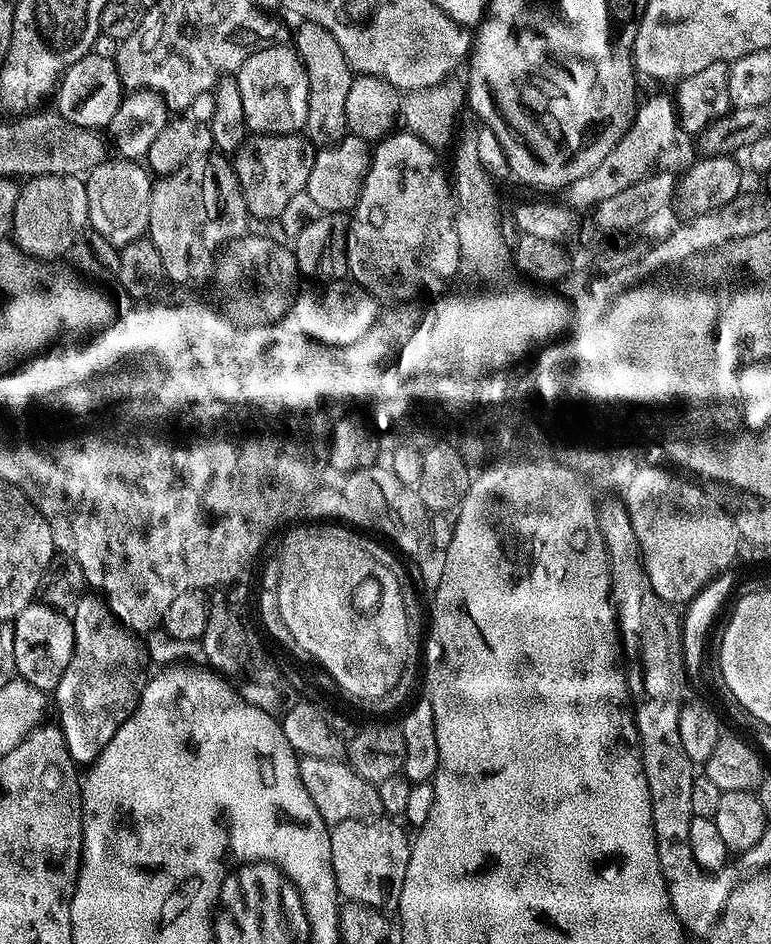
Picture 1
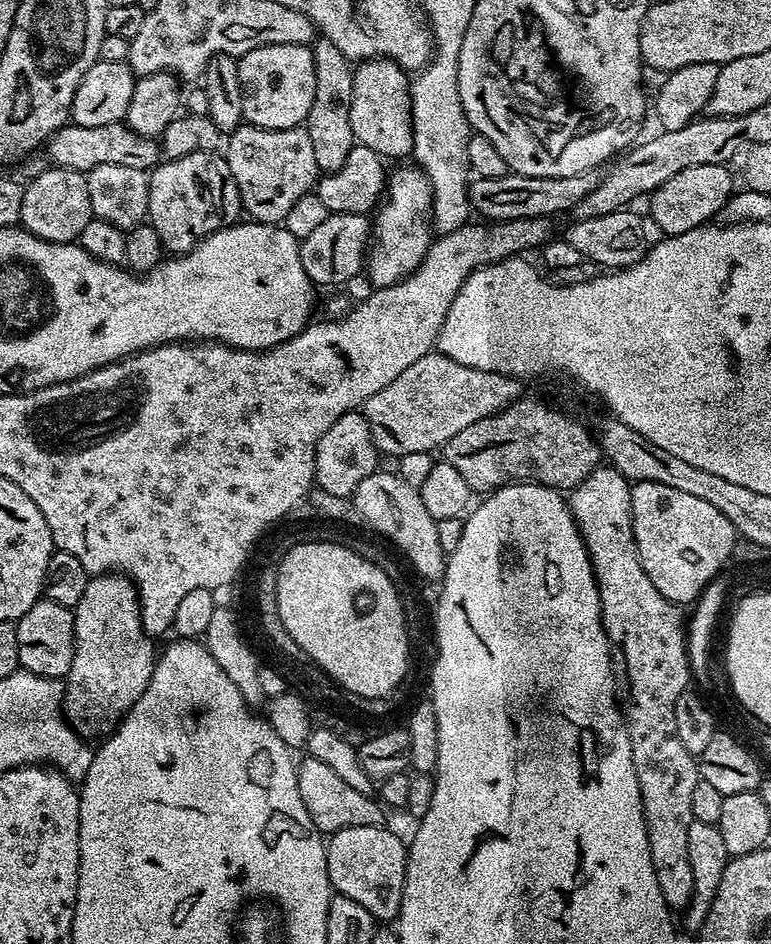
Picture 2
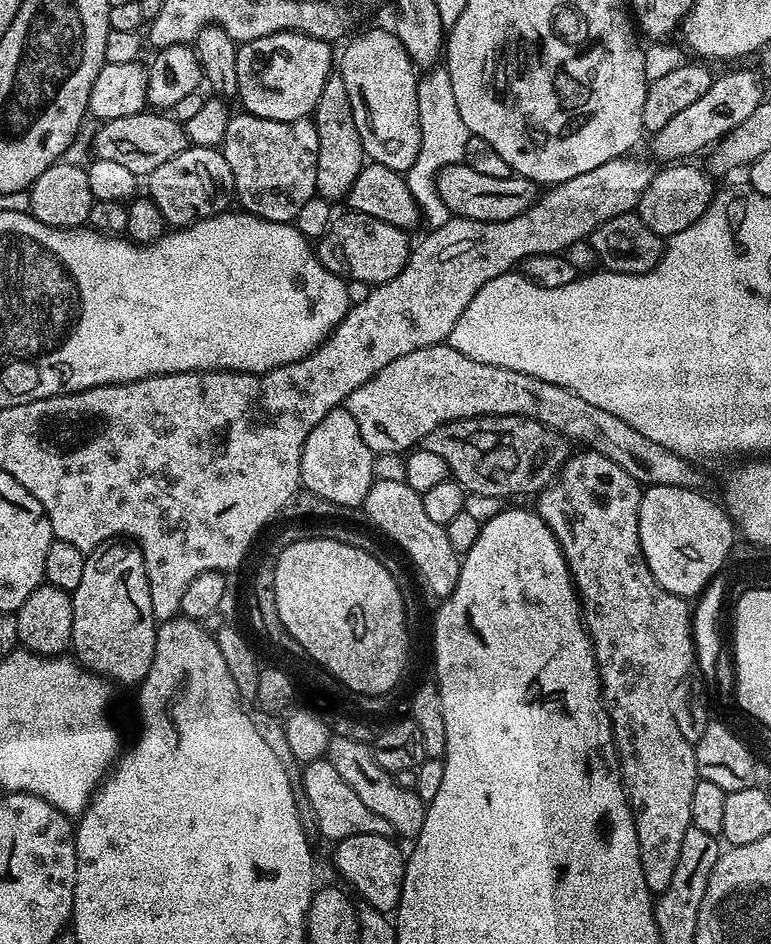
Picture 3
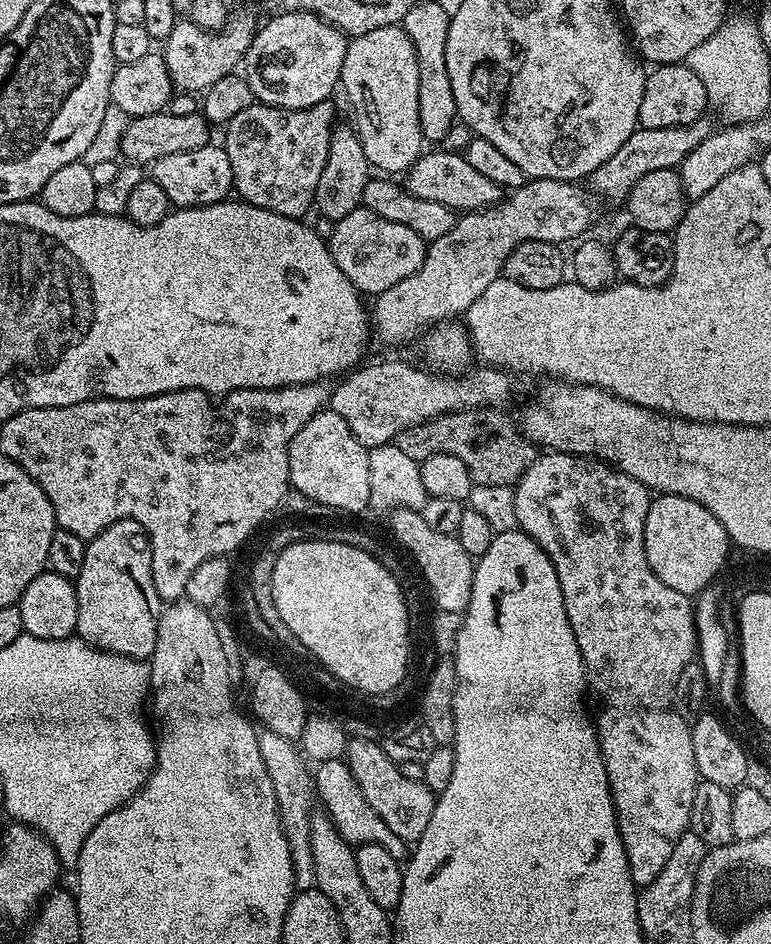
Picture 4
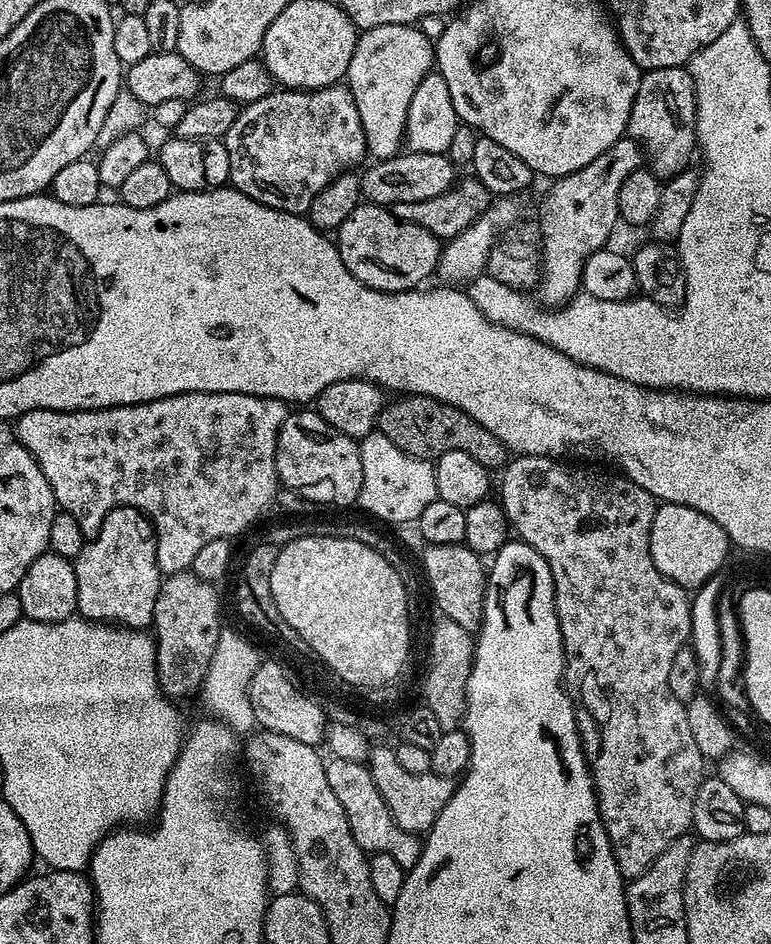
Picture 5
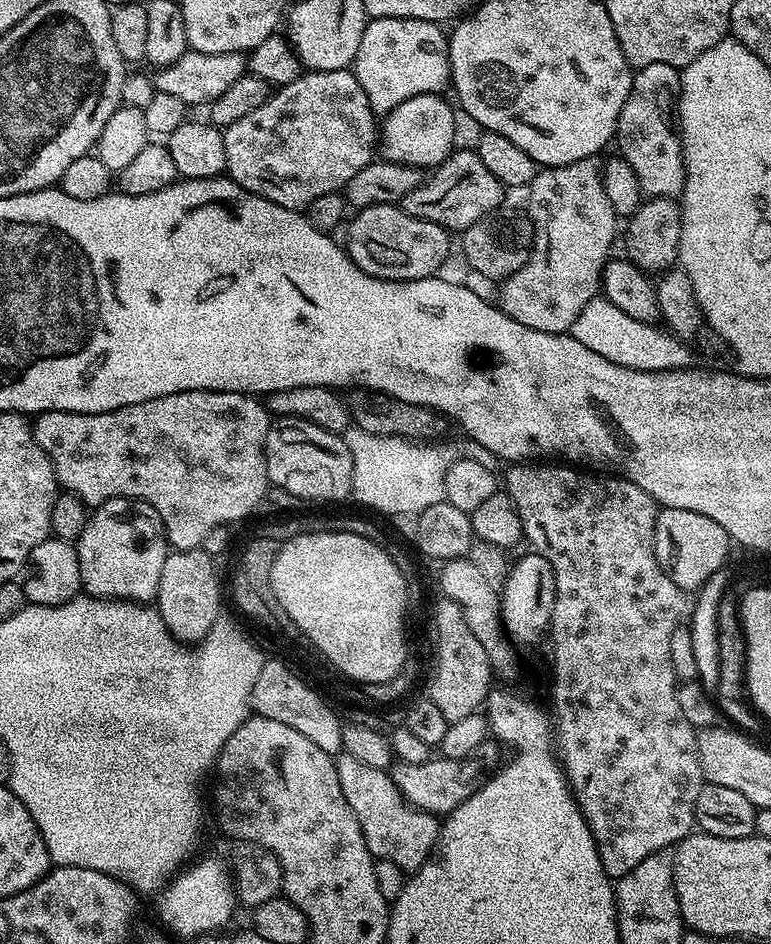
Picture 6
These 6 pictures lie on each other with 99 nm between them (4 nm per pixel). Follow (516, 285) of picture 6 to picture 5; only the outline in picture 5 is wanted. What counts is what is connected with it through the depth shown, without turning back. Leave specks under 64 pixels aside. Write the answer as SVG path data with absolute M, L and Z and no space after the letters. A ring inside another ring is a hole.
M631 138L614 142L606 154L598 154L590 166L582 166L574 174L566 174L551 181L552 189L544 196L538 225L541 232L543 261L540 269L541 305L555 310L568 303L581 291L582 270L586 258L605 247L620 220L618 190L622 182L645 163L646 157L639 144Z

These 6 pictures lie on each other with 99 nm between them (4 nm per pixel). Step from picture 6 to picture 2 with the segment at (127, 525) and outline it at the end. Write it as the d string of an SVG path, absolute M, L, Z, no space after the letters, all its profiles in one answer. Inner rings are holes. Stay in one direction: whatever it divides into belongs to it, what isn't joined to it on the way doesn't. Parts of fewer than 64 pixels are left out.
M119 571L93 575L74 615L76 645L72 665L62 684L62 712L81 737L103 737L142 698L142 690L146 690L154 674L158 652L152 649L153 637L144 631L136 585Z

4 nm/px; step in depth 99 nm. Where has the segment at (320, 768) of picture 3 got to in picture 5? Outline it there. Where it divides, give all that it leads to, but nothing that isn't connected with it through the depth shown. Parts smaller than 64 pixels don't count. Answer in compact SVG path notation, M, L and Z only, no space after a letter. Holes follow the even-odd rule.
M331 757L325 763L326 778L330 782L330 790L342 802L342 810L346 810L346 822L350 822L350 834L354 834L354 842L366 853L390 854L398 866L410 869L418 862L422 840L417 833L402 830L398 822L390 814L382 794L378 794L378 786L374 786L374 778L364 764L346 762L346 758Z

